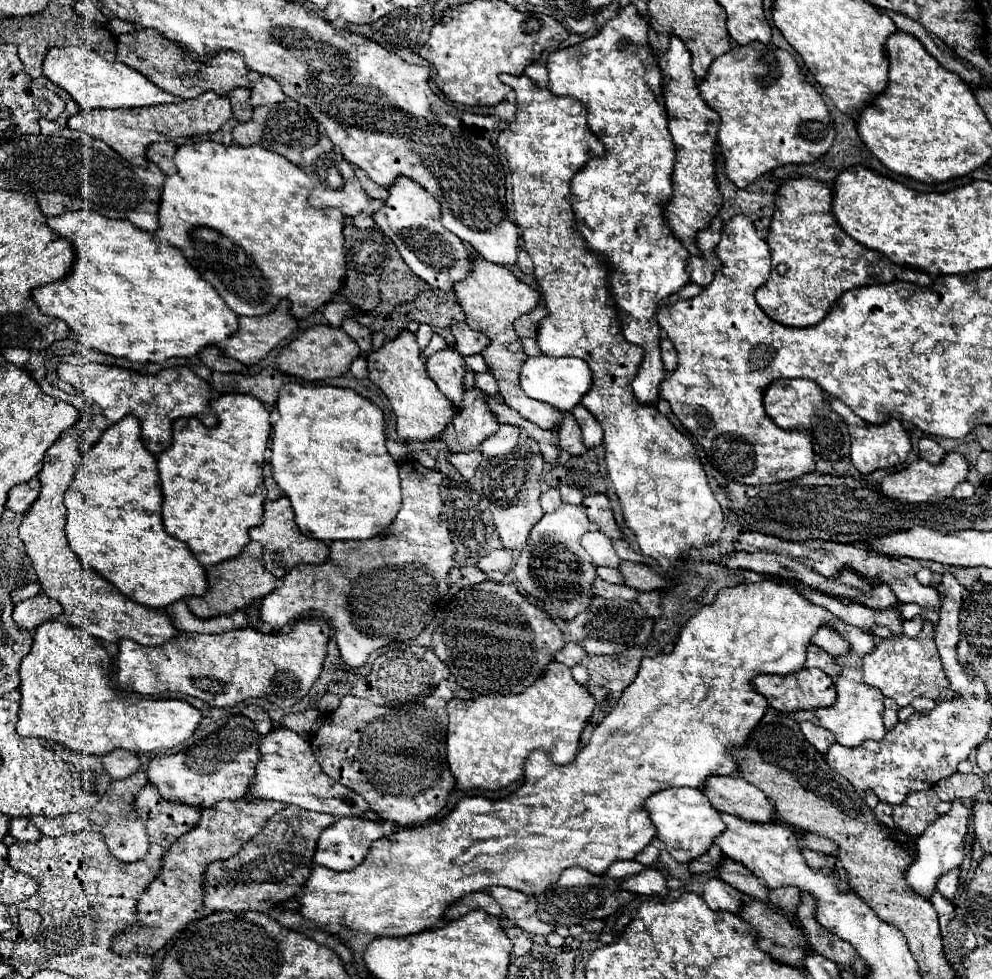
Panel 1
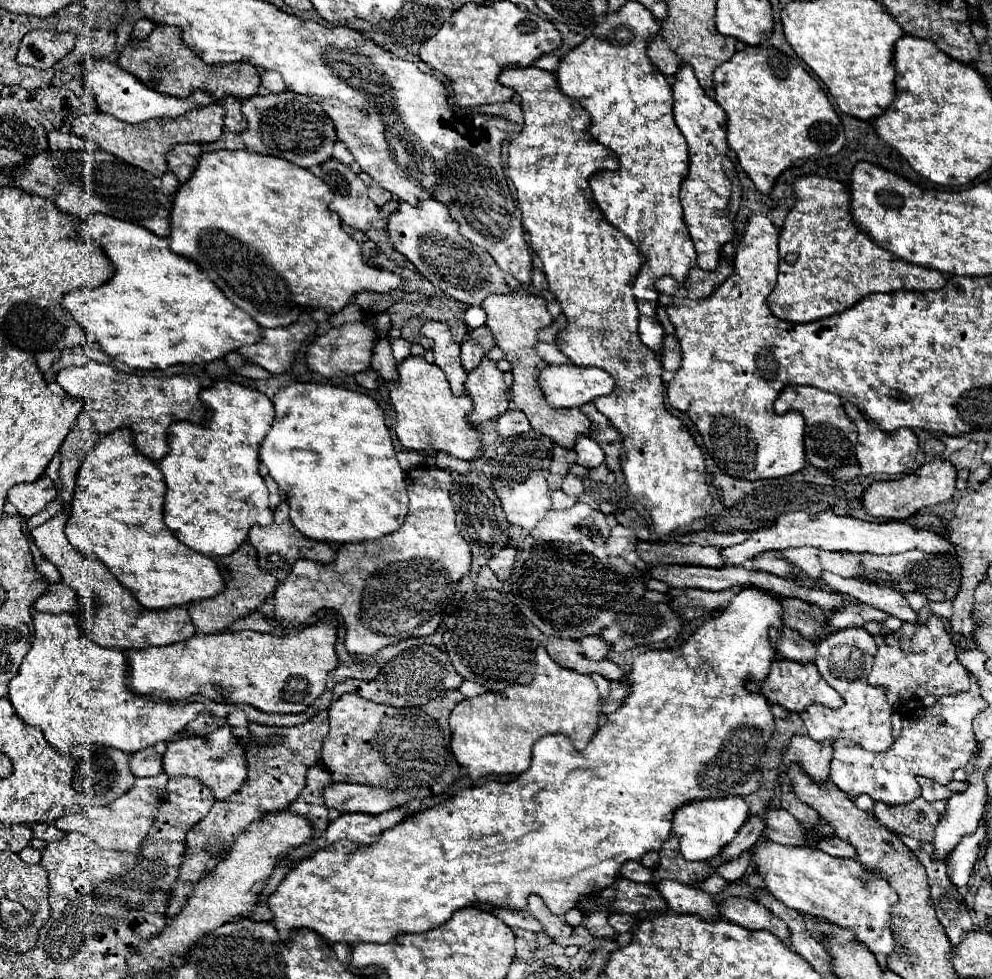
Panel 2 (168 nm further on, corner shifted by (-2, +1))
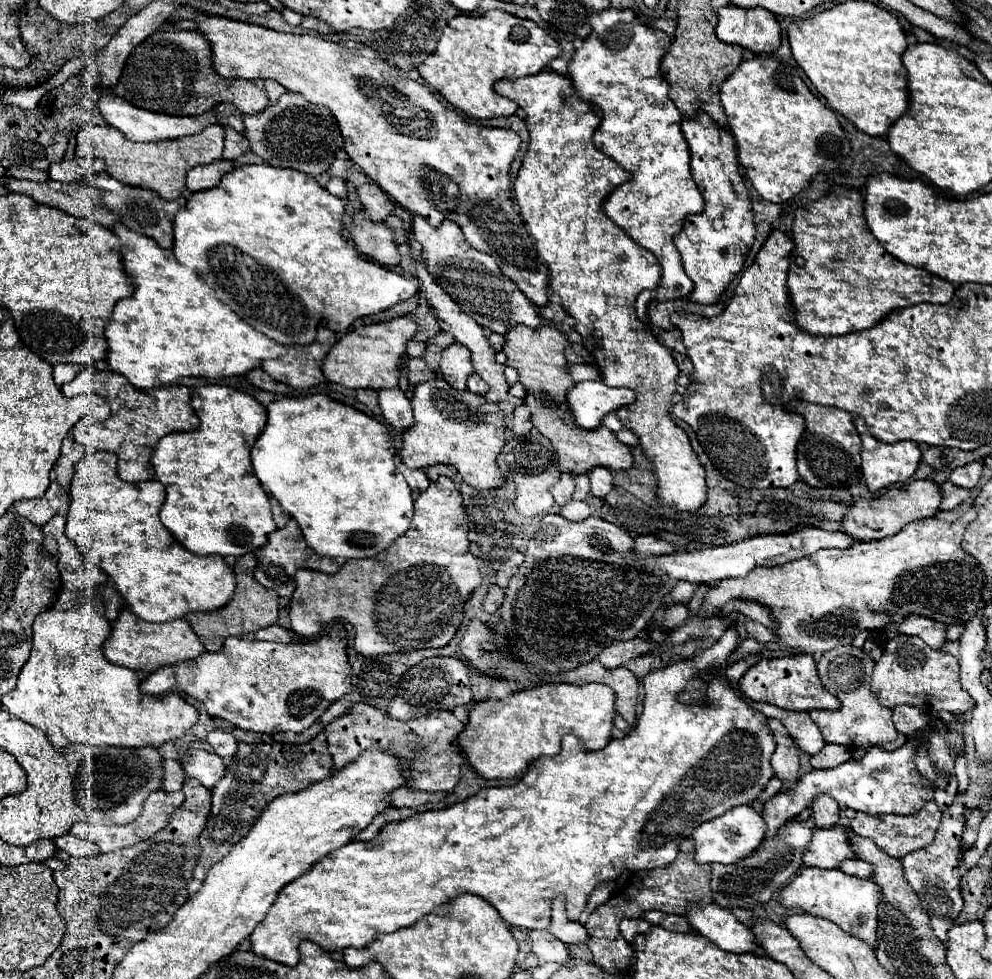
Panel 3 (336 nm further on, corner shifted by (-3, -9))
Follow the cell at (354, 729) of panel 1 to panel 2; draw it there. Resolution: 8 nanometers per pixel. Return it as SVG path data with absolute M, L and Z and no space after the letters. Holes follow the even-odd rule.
M444 691L424 707L396 709L366 701L360 695L344 693L336 703L330 705L330 733L322 741L322 763L332 775L332 781L384 785L386 789L406 791L412 797L428 799L436 797L452 787L460 775L460 765L450 751L450 727L448 717L452 709L464 699L460 691Z

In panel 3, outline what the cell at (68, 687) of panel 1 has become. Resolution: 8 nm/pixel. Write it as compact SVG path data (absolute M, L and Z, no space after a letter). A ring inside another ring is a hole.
M88 600L69 611L43 611L33 621L33 647L23 671L19 673L17 687L1 697L7 711L25 723L41 729L53 747L65 749L67 745L115 745L115 747L161 747L167 741L179 739L187 729L199 721L199 711L181 699L177 693L165 697L149 697L137 691L139 677L133 669L109 663L103 657L101 645L109 637L111 625L98 611L99 601Z

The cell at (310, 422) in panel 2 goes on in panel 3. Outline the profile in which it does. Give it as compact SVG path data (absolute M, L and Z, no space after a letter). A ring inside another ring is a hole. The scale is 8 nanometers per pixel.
M323 393L317 395L309 395L309 397L281 397L277 401L273 401L267 407L269 415L267 415L267 425L263 429L263 433L259 435L257 443L251 449L251 463L255 469L257 479L261 481L261 485L265 487L267 493L271 493L281 507L299 523L305 541L309 543L309 547L325 557L333 557L333 559L361 559L361 557L375 557L377 553L385 551L397 537L401 537L411 523L413 517L413 499L411 499L411 489L405 481L405 477L397 471L395 467L395 445L391 435L387 433L387 427L383 423L379 423L377 419L365 415L363 411L345 405L341 401L335 401Z

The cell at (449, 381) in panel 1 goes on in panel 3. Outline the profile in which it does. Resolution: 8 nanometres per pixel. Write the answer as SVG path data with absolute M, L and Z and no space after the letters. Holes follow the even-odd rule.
M453 343L441 351L441 361L439 361L439 373L443 379L455 387L457 391L465 391L465 381L473 373L469 349Z

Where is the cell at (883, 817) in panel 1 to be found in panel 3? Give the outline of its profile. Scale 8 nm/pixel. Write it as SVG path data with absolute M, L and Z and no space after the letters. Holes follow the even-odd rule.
M953 803L941 819L941 825L937 829L935 841L931 843L931 849L919 849L909 855L905 855L903 869L905 879L913 887L913 891L919 895L919 901L923 909L931 917L931 927L935 935L947 943L947 931L953 923L957 923L957 917L963 909L963 897L959 891L959 859L961 859L961 831L965 827L965 807L961 803Z

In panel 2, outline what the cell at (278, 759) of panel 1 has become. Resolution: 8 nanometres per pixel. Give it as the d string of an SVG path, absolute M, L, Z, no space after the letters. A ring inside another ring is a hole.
M330 783L324 791L326 805L338 813L370 813L378 815L410 801L404 791L390 791L360 783Z

